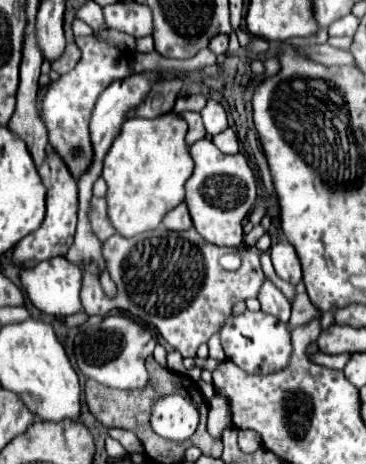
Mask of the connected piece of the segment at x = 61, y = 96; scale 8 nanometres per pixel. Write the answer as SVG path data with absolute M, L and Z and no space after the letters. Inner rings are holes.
M94 35L76 37L76 45L82 51L80 63L70 73L66 73L58 81L50 83L44 103L42 103L42 117L48 127L50 145L62 155L64 163L68 165L74 179L78 179L92 163L92 143L90 143L88 121L90 121L90 113L98 101L98 95L112 81L126 79L132 75L130 59L134 57L134 53L130 53L130 51L122 53L116 45L100 41Z

